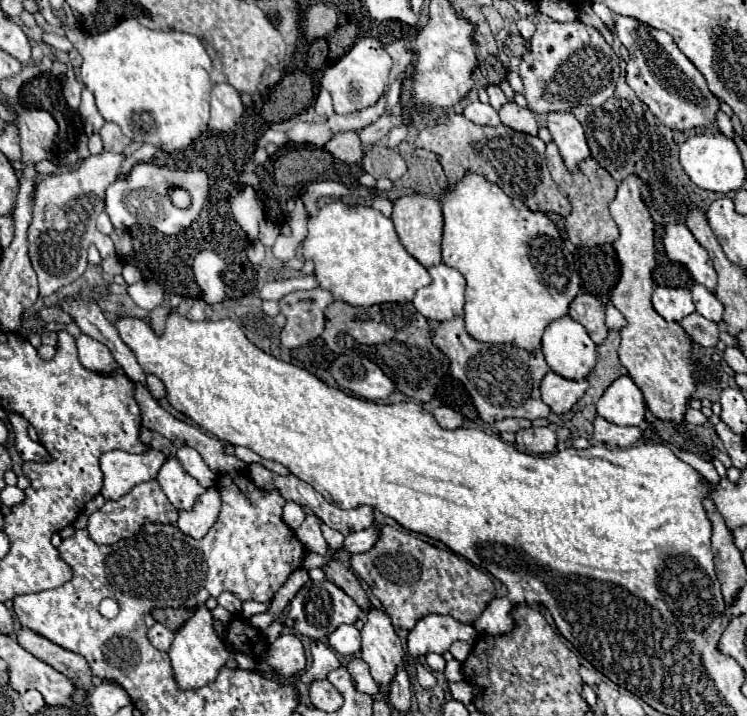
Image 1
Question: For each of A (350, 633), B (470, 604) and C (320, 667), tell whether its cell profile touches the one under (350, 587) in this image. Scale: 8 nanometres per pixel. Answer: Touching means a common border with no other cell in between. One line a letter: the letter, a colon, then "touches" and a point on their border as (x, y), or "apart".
A: apart
B: touches (355, 574)
C: apart

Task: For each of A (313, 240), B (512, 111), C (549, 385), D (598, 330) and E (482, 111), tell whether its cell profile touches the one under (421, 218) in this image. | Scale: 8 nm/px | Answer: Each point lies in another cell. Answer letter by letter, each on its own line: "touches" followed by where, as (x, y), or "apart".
A: touches (404, 246)
B: apart
C: apart
D: apart
E: apart

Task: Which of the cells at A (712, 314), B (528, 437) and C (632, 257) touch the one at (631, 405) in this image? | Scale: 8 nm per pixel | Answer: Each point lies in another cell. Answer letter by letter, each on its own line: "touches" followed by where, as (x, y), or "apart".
A: apart
B: apart
C: touches (638, 388)

